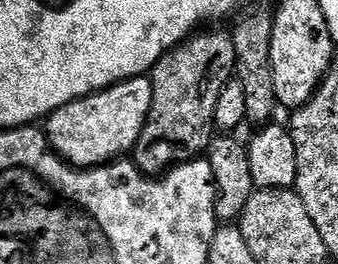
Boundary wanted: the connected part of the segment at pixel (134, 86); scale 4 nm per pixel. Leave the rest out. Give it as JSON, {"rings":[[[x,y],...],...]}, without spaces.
{"rings":[[[149,78],[124,79],[121,83],[114,83],[103,91],[94,91],[83,99],[72,101],[60,109],[56,109],[45,120],[44,130],[54,154],[65,159],[71,167],[100,167],[104,163],[117,160],[127,153],[133,152],[138,144],[140,133],[146,124],[148,113],[152,109],[152,85]]]}

